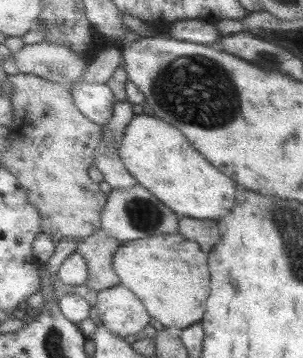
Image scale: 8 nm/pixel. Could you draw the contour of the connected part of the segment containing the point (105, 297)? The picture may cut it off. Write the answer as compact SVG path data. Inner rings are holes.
M123 284L97 292L95 306L103 324L123 338L143 333L152 317L143 300Z

